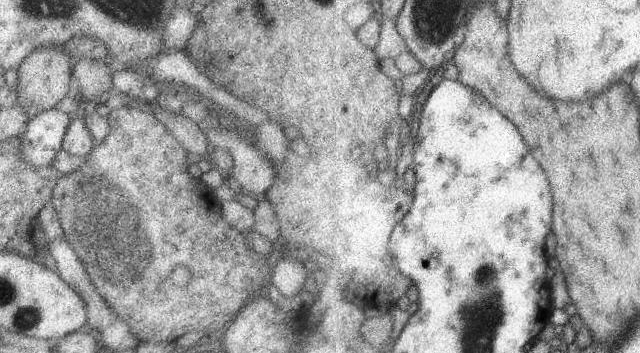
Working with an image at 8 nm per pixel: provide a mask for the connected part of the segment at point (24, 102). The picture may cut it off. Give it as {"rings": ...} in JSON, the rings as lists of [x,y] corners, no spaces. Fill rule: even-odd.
{"rings":[[[39,47],[29,53],[17,70],[16,90],[17,101],[21,107],[30,106],[30,117],[39,111],[52,109],[54,105],[66,96],[69,96],[69,77],[73,72],[72,57],[61,47]]]}

